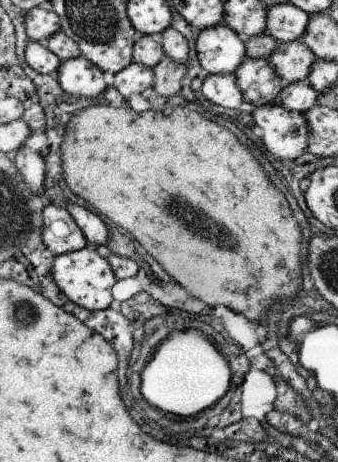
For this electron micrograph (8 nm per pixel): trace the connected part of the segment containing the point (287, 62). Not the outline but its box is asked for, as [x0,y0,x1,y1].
[268,39,316,85]

